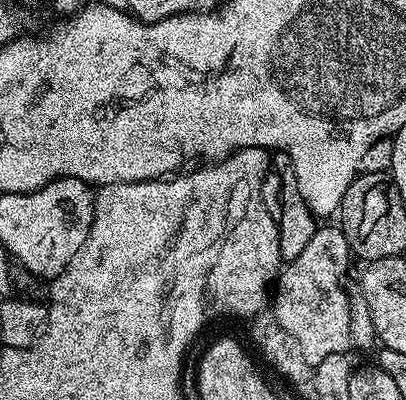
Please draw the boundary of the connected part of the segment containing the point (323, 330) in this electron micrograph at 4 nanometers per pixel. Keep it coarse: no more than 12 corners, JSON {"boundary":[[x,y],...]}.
{"boundary":[[317,227],[274,284],[306,363],[352,348],[350,249]]}

